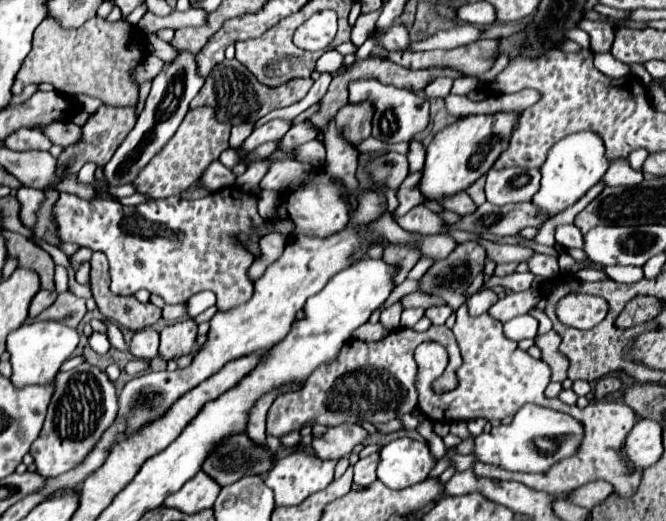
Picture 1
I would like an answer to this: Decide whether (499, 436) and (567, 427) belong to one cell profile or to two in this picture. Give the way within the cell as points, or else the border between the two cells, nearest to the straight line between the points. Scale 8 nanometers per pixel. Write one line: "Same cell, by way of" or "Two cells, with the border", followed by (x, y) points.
Same cell, by way of (512, 439)

